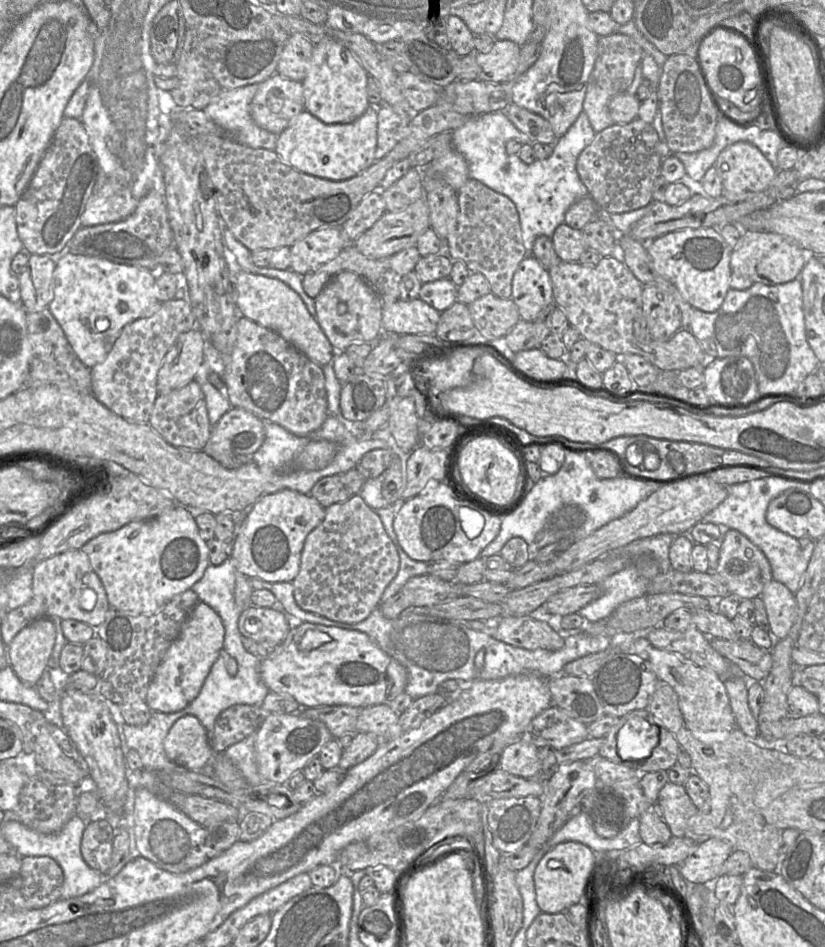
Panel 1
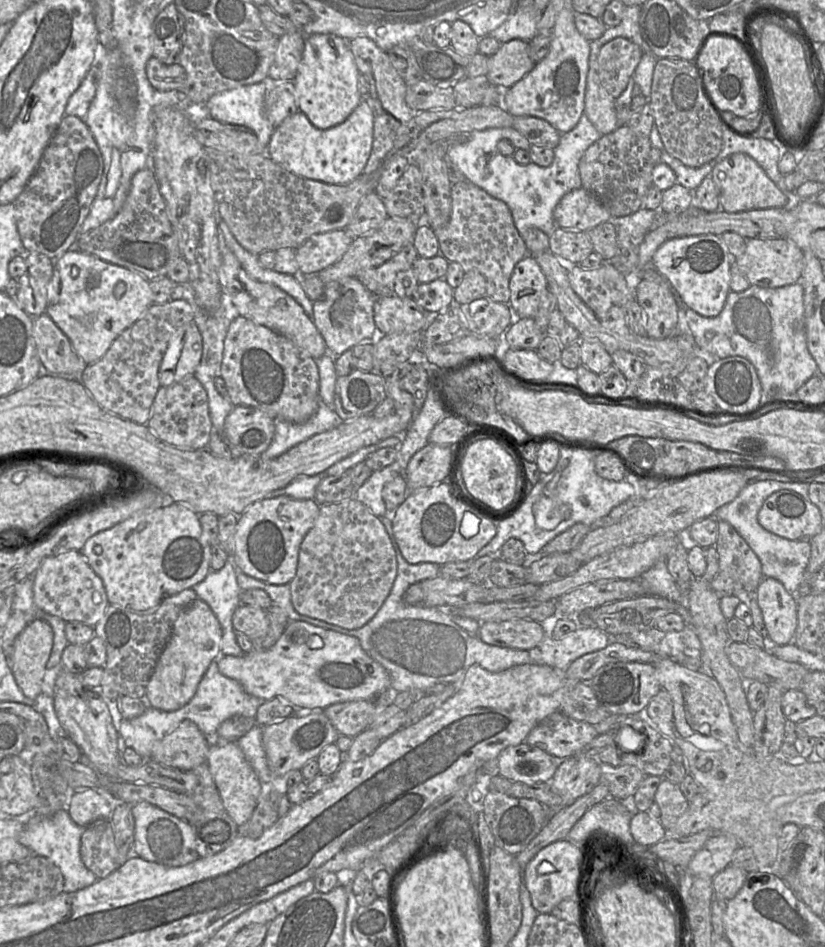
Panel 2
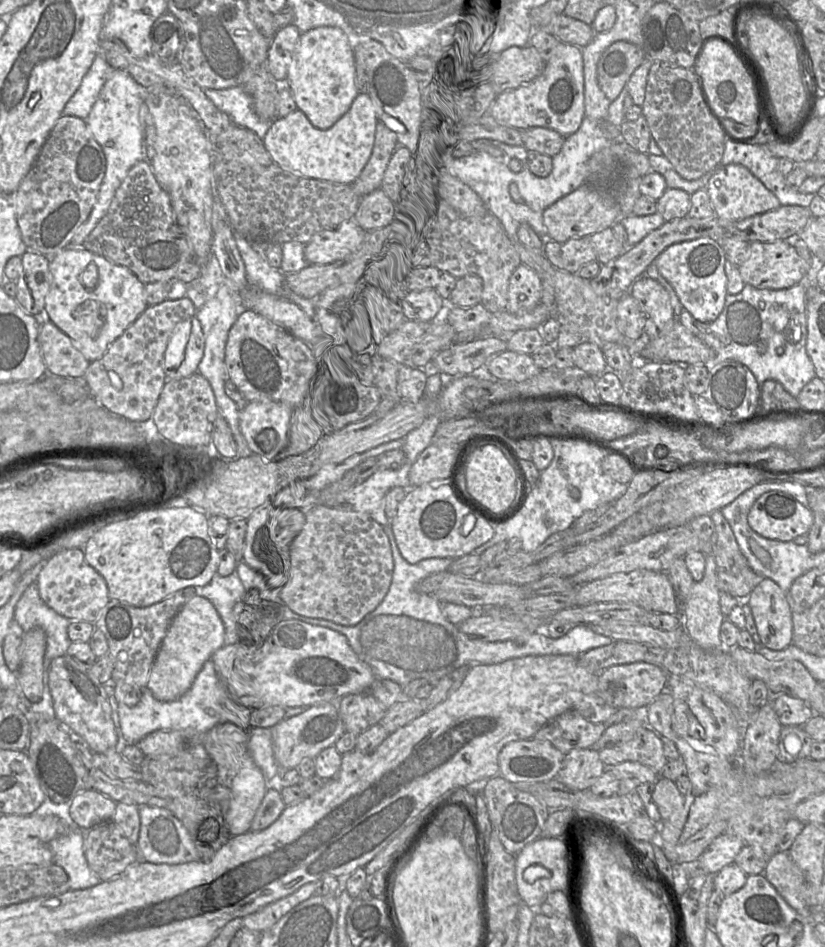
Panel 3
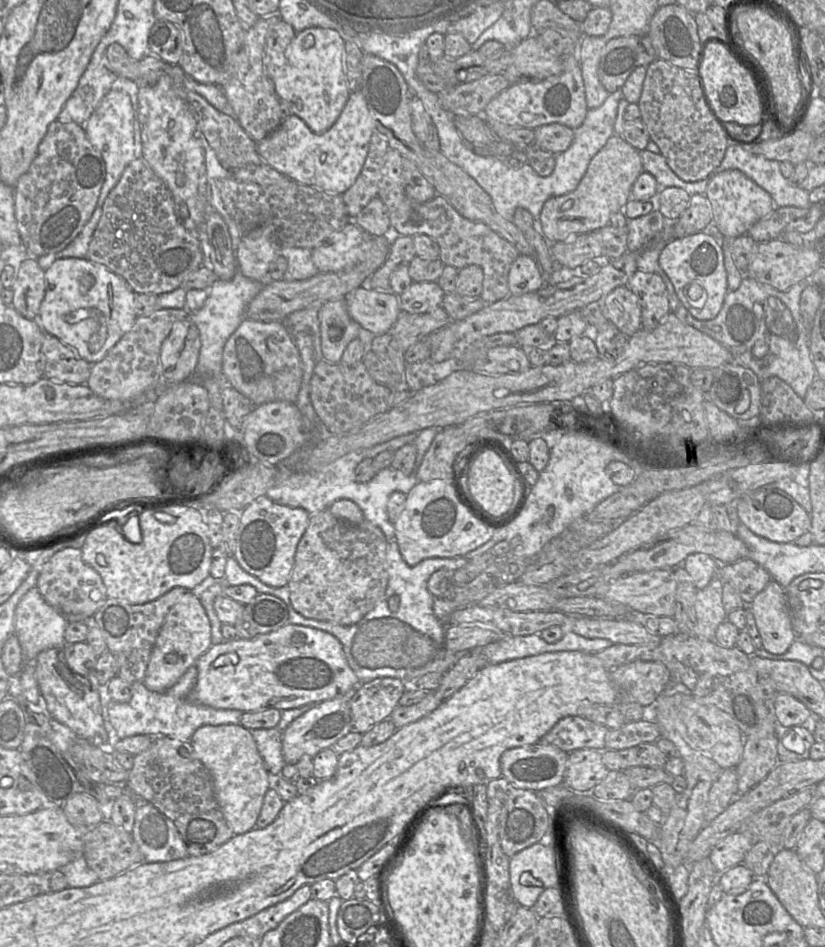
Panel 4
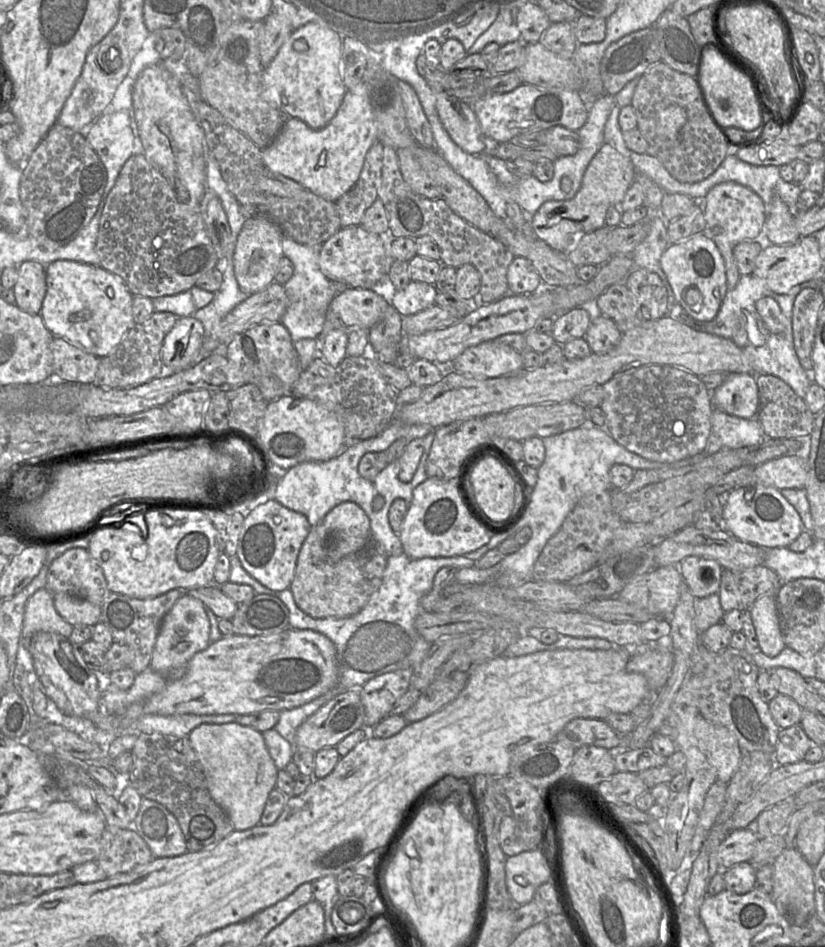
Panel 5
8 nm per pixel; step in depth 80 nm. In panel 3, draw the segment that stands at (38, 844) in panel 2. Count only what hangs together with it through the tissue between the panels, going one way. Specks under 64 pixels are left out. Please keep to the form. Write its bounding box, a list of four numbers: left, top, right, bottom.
[49,827,101,890]

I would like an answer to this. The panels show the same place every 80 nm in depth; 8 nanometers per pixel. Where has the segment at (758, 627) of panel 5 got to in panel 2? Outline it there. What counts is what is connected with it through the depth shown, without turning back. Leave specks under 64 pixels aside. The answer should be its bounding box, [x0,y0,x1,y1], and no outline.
[753,578,798,646]

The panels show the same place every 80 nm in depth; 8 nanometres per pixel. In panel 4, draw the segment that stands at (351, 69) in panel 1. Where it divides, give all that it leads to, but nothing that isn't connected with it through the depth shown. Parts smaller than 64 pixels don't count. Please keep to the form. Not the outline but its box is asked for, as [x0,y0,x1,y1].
[271,28,350,132]

